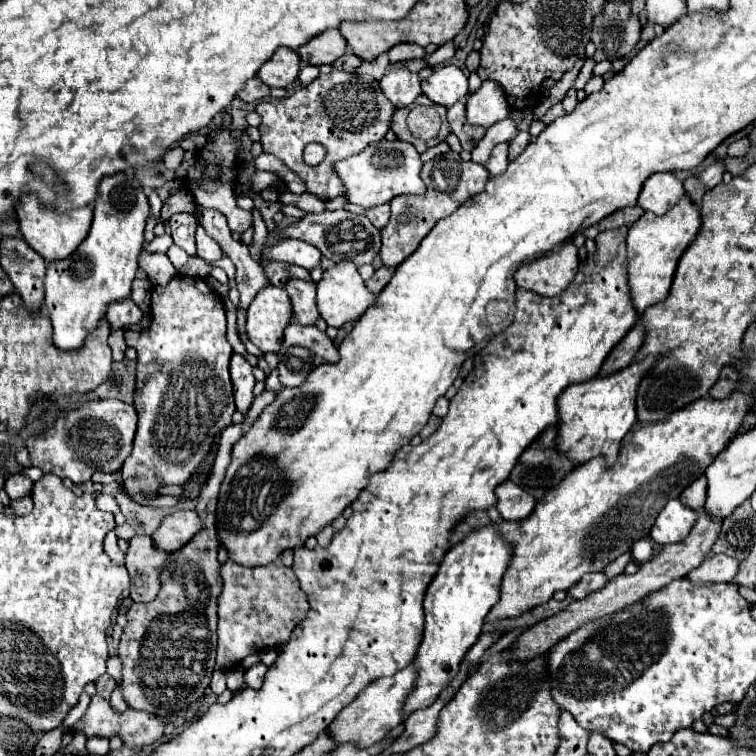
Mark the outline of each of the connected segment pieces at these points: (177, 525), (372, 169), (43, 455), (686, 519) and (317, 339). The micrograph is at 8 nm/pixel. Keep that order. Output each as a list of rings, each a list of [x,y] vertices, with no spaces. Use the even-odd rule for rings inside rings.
[[[175,511],[161,521],[151,539],[155,549],[173,553],[181,549],[195,533],[199,533],[201,527],[203,523],[195,511]]]
[[[379,141],[377,145],[367,145],[359,155],[335,163],[335,173],[339,175],[341,183],[345,185],[345,197],[349,203],[361,207],[375,207],[389,203],[397,195],[425,193],[425,183],[419,177],[421,159],[417,149],[405,141]]]
[[[105,399],[83,401],[73,409],[61,411],[55,419],[55,425],[51,429],[45,429],[41,435],[29,437],[25,441],[25,447],[29,449],[29,459],[33,467],[81,485],[89,481],[95,471],[117,473],[123,461],[131,455],[135,429],[137,413],[133,405]]]
[[[671,499],[657,515],[651,527],[651,539],[661,545],[683,541],[697,521],[697,511],[681,505],[679,499]]]
[[[287,325],[285,329],[285,339],[279,351],[279,381],[283,387],[297,387],[301,385],[309,371],[321,363],[337,363],[339,361],[339,353],[337,347],[333,345],[333,341],[327,337],[325,331],[319,331],[317,327],[309,325]]]

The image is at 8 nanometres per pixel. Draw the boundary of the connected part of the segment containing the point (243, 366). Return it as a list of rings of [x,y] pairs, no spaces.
[[[233,355],[231,357],[231,381],[233,381],[233,393],[235,393],[235,405],[239,413],[247,413],[253,401],[253,367],[247,363],[243,355]]]

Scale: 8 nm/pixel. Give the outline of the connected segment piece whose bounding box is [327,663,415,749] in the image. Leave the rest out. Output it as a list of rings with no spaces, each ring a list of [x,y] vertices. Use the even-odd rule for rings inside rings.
[[[413,663],[405,669],[401,669],[399,673],[395,673],[393,677],[383,677],[373,681],[369,687],[365,687],[361,691],[361,695],[347,705],[335,719],[333,723],[327,727],[329,735],[337,741],[337,745],[341,743],[353,743],[353,745],[373,745],[377,741],[381,741],[393,727],[397,727],[403,719],[401,719],[401,711],[403,711],[403,703],[407,699],[407,695],[413,691],[415,685],[415,667]]]

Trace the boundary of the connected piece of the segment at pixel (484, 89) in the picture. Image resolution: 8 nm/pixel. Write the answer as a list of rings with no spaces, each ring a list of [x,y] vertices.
[[[483,81],[475,93],[467,95],[467,121],[497,123],[509,115],[505,91],[495,81]]]

